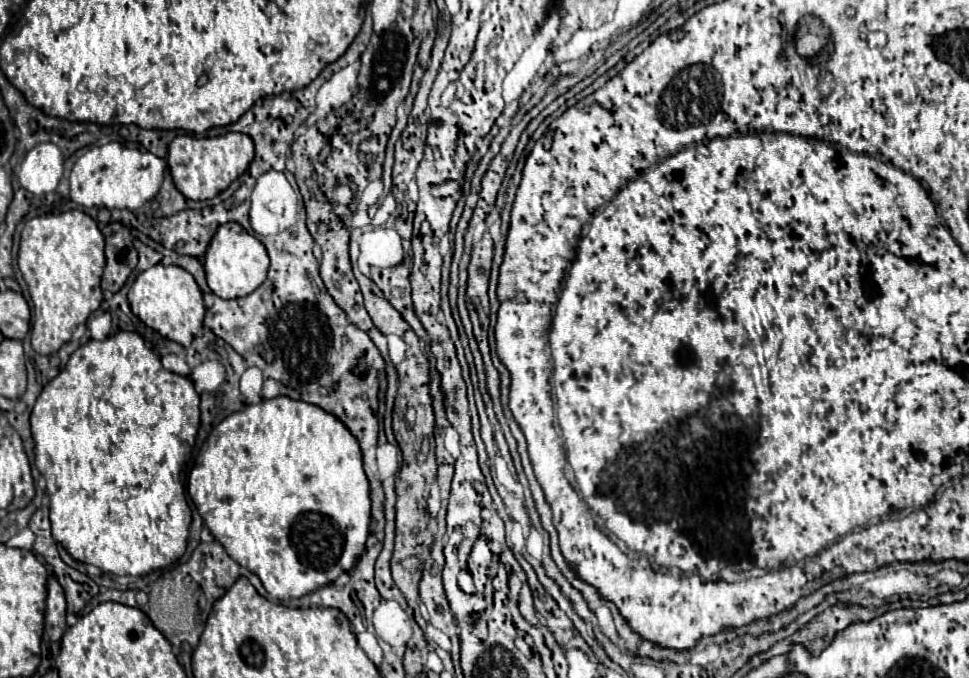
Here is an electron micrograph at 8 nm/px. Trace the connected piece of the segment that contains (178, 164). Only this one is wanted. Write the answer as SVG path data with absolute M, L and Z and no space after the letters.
M226 133L220 137L204 137L204 139L178 135L168 145L166 159L178 191L192 201L204 201L204 199L216 197L234 179L246 173L250 161L254 159L254 143L250 135L244 135L244 133Z

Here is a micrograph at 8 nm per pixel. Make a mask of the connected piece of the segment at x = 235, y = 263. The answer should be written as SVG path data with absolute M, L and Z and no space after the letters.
M224 223L218 227L206 251L204 269L206 269L208 285L218 297L238 299L238 297L250 295L254 289L258 289L258 285L262 285L268 273L268 265L270 265L270 259L268 259L266 247L254 235L250 235L240 223Z

